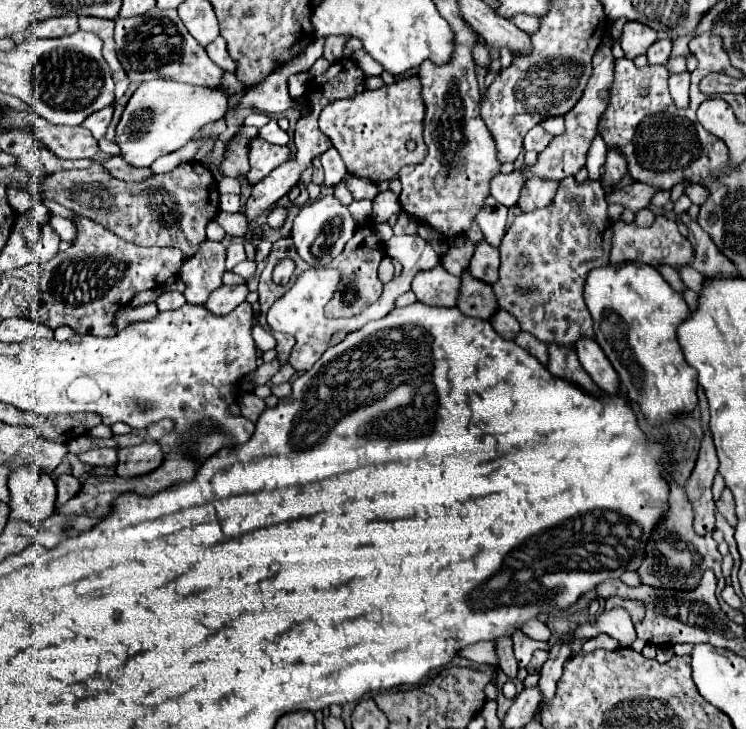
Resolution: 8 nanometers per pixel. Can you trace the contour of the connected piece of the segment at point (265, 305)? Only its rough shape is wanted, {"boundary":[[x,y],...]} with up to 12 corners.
{"boundary":[[266,265],[258,287],[260,319],[276,299],[284,295],[284,285],[272,281],[274,267]]}

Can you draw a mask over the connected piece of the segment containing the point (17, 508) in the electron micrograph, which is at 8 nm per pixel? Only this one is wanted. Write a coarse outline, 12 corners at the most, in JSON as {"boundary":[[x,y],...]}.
{"boundary":[[32,467],[12,471],[10,519],[42,525],[56,485]]}

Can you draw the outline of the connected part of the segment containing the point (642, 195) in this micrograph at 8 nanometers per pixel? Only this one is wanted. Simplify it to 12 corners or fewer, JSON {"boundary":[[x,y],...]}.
{"boundary":[[632,183],[606,199],[626,209],[650,207],[650,197],[660,187]]}

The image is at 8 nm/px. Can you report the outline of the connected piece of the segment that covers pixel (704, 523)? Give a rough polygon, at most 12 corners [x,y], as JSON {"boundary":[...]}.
{"boundary":[[710,431],[684,491],[696,507],[696,531],[714,527],[712,481],[718,457]]}

